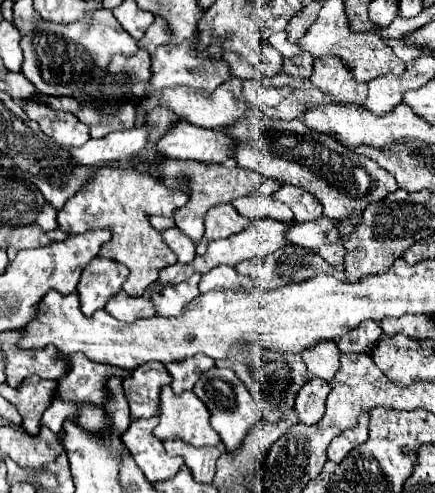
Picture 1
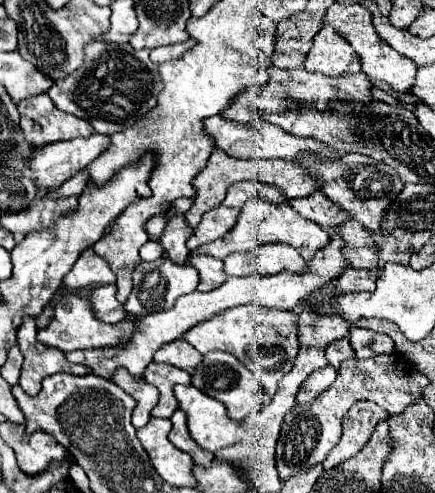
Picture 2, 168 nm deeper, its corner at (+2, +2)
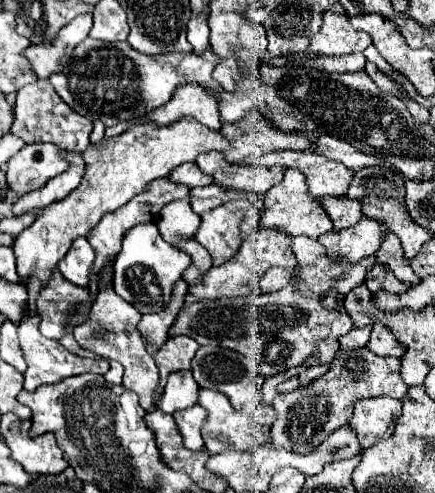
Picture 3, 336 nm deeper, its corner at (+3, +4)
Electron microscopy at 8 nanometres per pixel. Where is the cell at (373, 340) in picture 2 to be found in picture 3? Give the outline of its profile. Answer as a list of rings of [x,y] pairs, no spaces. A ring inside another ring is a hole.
[[[375,323],[373,325],[373,331],[371,331],[371,339],[367,343],[367,347],[377,353],[377,355],[391,355],[391,357],[401,357],[405,353],[405,347],[393,337],[391,329],[381,325],[381,323]]]

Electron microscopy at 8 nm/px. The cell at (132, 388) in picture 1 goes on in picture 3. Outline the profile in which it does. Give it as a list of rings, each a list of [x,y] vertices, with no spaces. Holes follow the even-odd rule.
[[[191,371],[171,373],[165,385],[165,393],[159,403],[159,409],[165,413],[175,413],[179,409],[193,407],[197,403],[197,391],[199,391],[199,385],[197,381],[193,381]]]

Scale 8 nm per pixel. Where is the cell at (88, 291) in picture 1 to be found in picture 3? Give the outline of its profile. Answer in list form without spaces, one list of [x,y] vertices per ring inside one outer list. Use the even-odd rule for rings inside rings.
[[[79,237],[73,243],[73,247],[69,249],[69,253],[59,261],[57,267],[67,281],[87,287],[93,259],[95,259],[95,253],[93,253],[89,241],[85,241],[85,237]]]

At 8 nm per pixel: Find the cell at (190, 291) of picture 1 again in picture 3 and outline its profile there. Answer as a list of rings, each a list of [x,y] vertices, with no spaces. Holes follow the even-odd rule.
[[[157,223],[149,225],[137,225],[129,229],[123,237],[123,249],[115,259],[115,279],[113,289],[119,297],[123,297],[127,303],[131,303],[139,313],[157,313],[169,305],[171,289],[177,279],[181,279],[183,271],[191,265],[191,257],[169,245],[159,229]]]

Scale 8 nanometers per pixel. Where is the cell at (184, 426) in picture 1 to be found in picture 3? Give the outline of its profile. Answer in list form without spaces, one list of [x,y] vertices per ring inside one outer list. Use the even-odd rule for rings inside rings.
[[[201,389],[199,391],[199,405],[203,405],[209,411],[207,423],[203,427],[203,441],[205,447],[215,455],[221,451],[249,451],[249,449],[257,449],[259,445],[263,445],[267,441],[267,431],[271,429],[273,421],[277,419],[277,413],[273,409],[273,405],[265,405],[261,401],[261,407],[255,411],[237,411],[233,409],[229,397],[225,397],[219,391],[213,389]]]

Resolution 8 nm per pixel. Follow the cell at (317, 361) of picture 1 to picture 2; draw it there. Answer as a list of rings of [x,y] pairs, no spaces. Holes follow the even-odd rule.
[[[336,339],[334,343],[330,343],[326,347],[326,359],[328,359],[328,365],[332,365],[334,369],[340,367],[342,361],[354,357],[354,351],[350,347],[350,341],[348,339]]]

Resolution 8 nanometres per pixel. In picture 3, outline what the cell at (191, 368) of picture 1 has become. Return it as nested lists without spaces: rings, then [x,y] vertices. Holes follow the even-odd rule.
[[[179,335],[179,337],[169,337],[167,343],[155,353],[155,363],[159,367],[159,385],[163,387],[169,373],[191,369],[191,359],[195,357],[195,351],[199,349],[199,343],[193,341],[191,337]]]

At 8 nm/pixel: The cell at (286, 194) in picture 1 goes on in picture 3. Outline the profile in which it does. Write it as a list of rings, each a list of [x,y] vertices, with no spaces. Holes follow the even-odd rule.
[[[323,197],[321,205],[325,207],[327,215],[333,221],[335,231],[347,229],[355,223],[359,223],[359,219],[363,217],[363,209],[361,209],[361,201],[353,201],[353,199],[335,199],[335,197]]]

